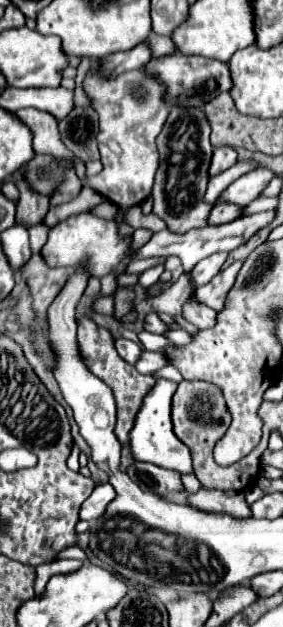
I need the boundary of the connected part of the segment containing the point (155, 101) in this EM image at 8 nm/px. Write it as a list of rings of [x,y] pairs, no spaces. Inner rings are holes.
[[[93,61],[83,87],[87,91],[87,95],[91,97],[91,107],[95,107],[95,111],[99,113],[99,151],[101,151],[101,163],[103,163],[103,171],[95,179],[93,189],[99,191],[105,199],[109,199],[111,203],[119,205],[121,209],[127,209],[131,205],[139,205],[141,201],[145,201],[151,195],[153,183],[155,183],[155,173],[159,169],[159,151],[157,151],[157,135],[163,131],[163,125],[167,121],[169,115],[169,107],[163,101],[163,87],[159,81],[155,81],[153,77],[149,77],[143,69],[133,69],[127,71],[123,75],[119,75],[117,79],[101,79],[97,73],[97,61]]]

